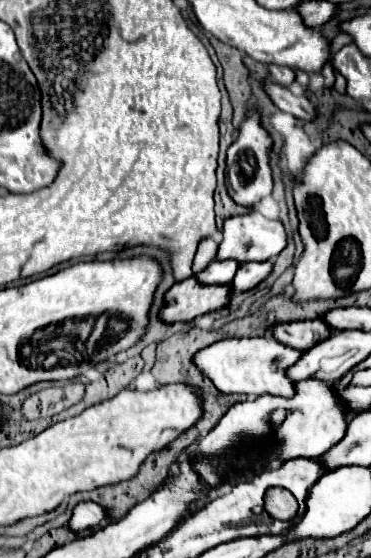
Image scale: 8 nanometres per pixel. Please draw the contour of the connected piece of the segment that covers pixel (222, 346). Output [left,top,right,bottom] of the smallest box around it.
[195,339,301,397]

